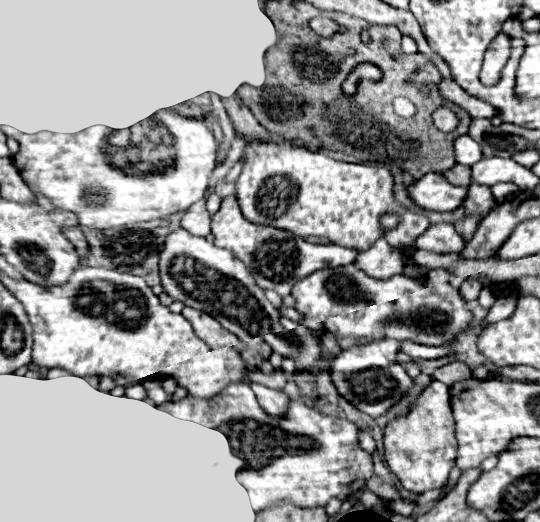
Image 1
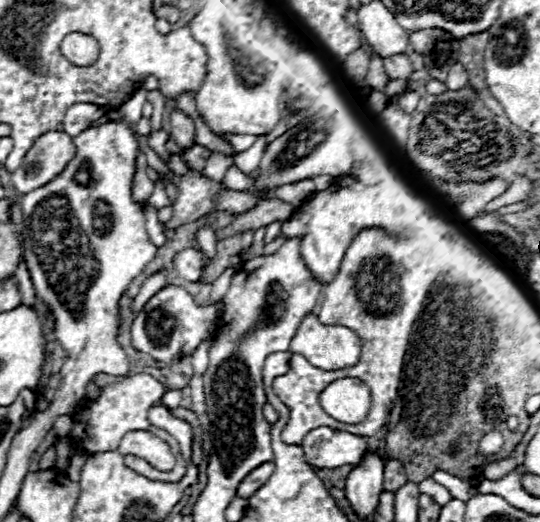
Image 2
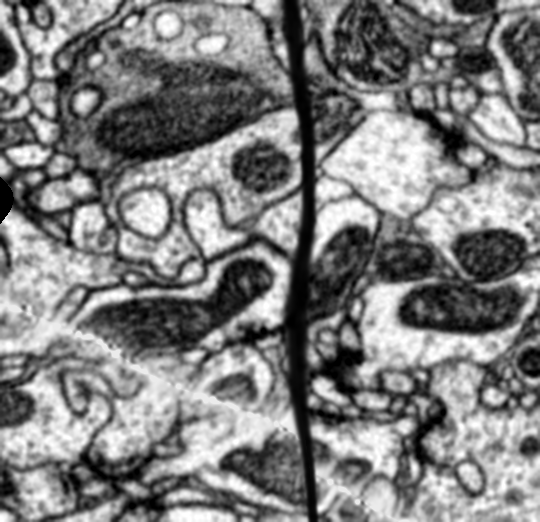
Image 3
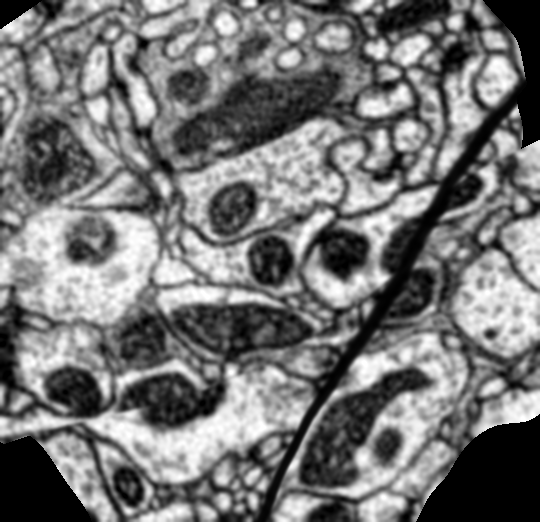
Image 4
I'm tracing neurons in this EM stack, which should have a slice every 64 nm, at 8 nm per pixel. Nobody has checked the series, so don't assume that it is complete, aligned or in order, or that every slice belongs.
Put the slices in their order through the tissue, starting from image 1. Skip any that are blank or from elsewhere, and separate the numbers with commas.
1, 4, 3, 2

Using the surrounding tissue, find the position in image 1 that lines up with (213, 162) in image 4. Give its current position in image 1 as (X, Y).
(293, 139)

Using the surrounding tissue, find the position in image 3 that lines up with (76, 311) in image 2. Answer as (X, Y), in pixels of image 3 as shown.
(237, 465)

